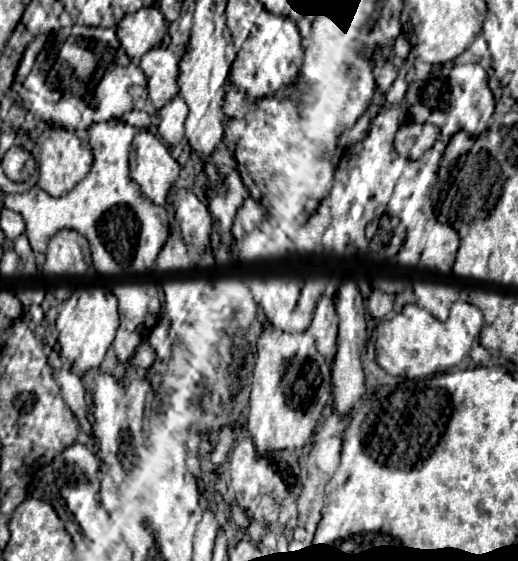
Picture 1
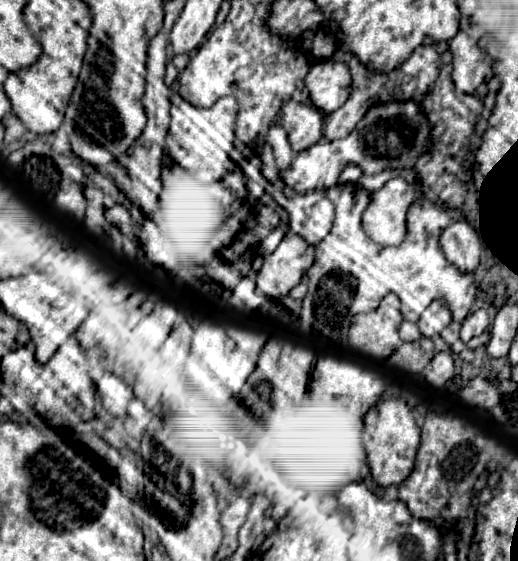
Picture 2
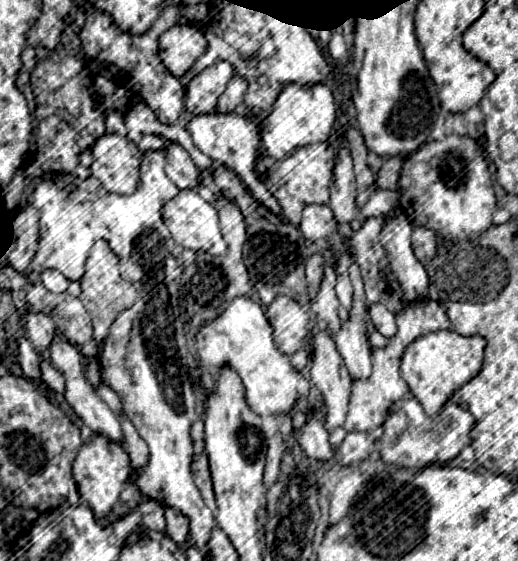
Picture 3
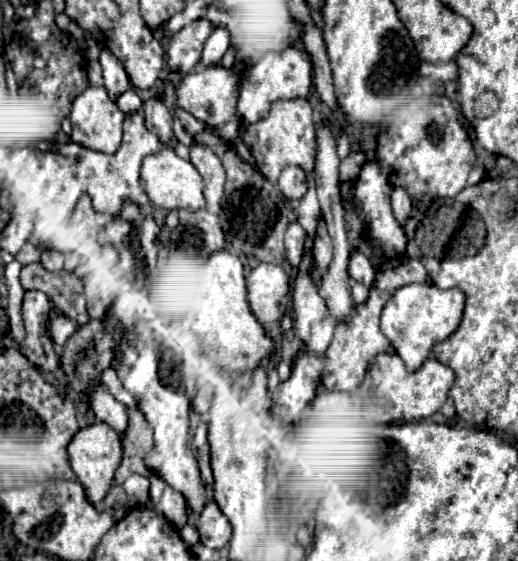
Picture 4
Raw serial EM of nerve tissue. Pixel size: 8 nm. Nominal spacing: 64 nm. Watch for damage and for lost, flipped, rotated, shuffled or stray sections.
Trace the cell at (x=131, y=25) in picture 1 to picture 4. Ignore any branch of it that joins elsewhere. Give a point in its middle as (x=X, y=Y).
(x=160, y=0)

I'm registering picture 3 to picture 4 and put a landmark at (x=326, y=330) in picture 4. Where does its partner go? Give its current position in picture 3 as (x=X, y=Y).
(x=343, y=373)

